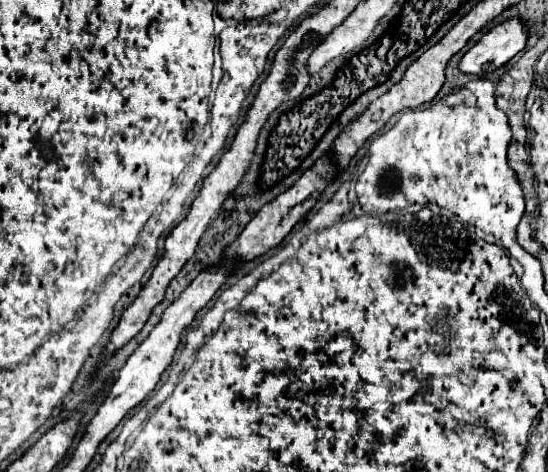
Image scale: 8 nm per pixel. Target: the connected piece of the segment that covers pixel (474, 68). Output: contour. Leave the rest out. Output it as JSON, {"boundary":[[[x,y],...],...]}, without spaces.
{"boundary":[[[517,17],[507,19],[495,25],[463,55],[459,69],[469,75],[483,75],[485,71],[493,71],[523,51],[527,39],[527,23]]]}

